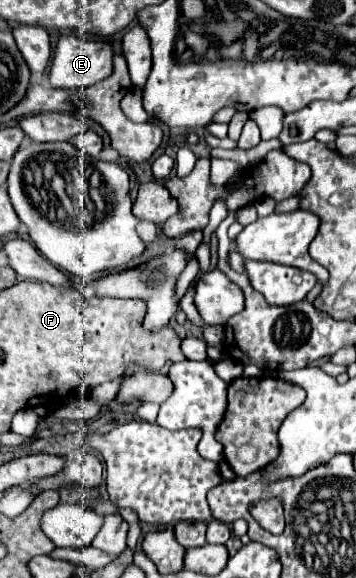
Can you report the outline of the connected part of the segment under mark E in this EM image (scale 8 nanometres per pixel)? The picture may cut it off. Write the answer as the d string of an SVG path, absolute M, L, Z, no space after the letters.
M61 36L51 62L51 86L55 88L89 88L113 72L113 46L107 40L85 40L79 36Z

